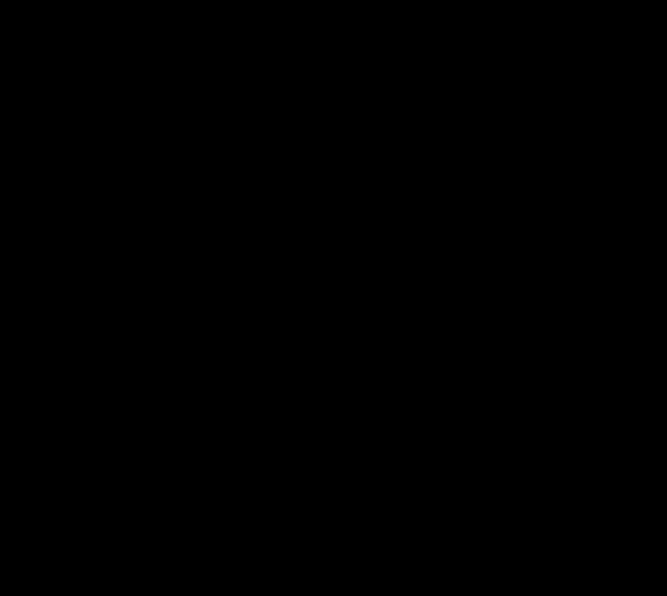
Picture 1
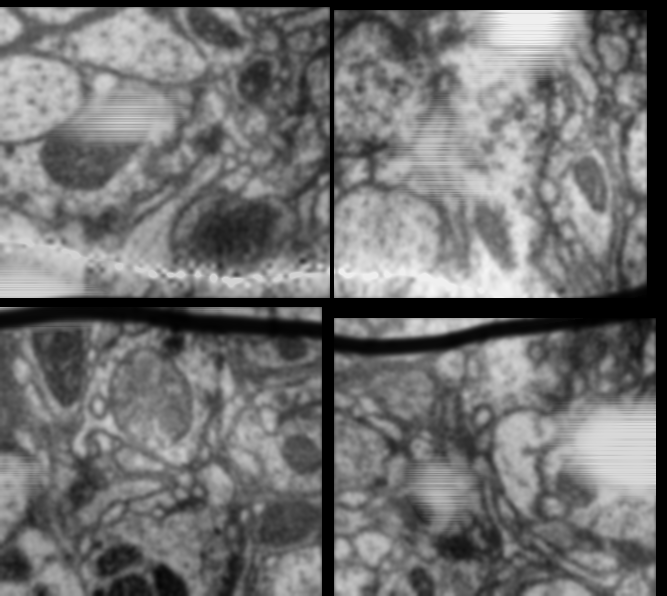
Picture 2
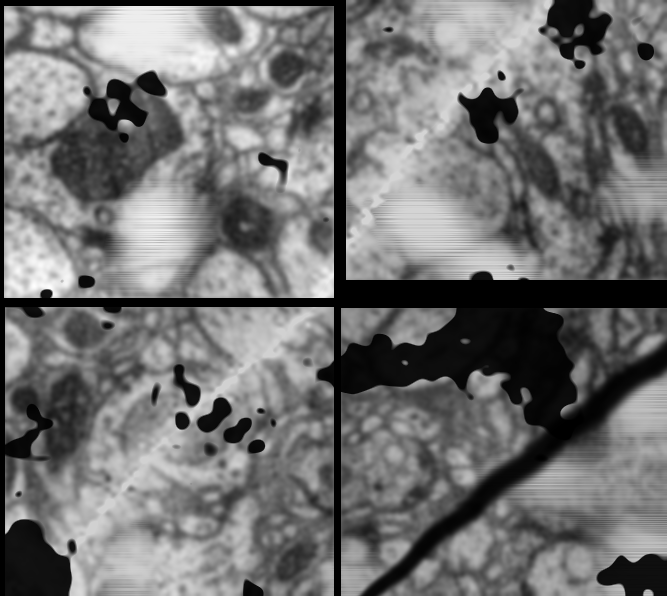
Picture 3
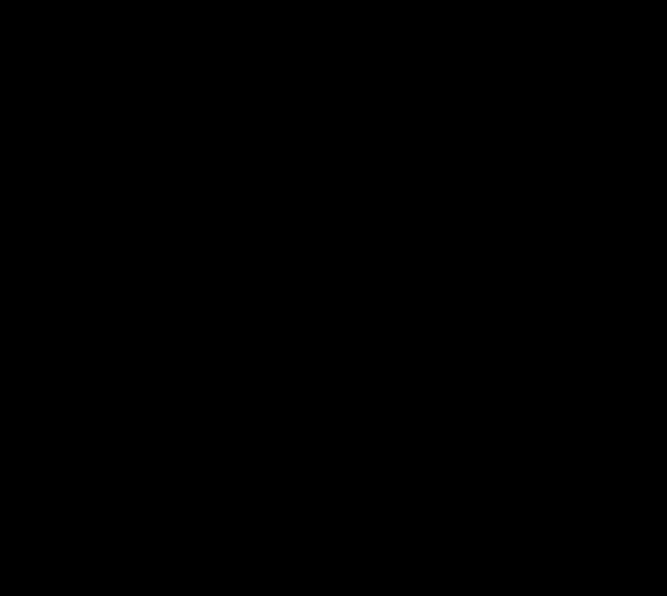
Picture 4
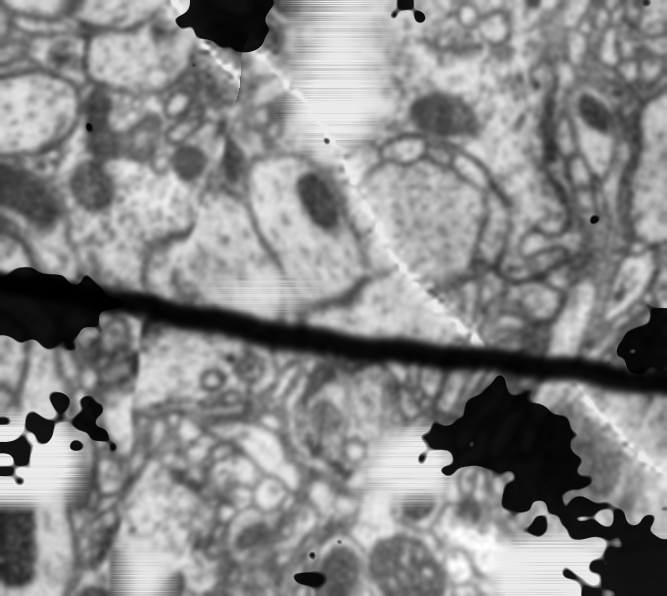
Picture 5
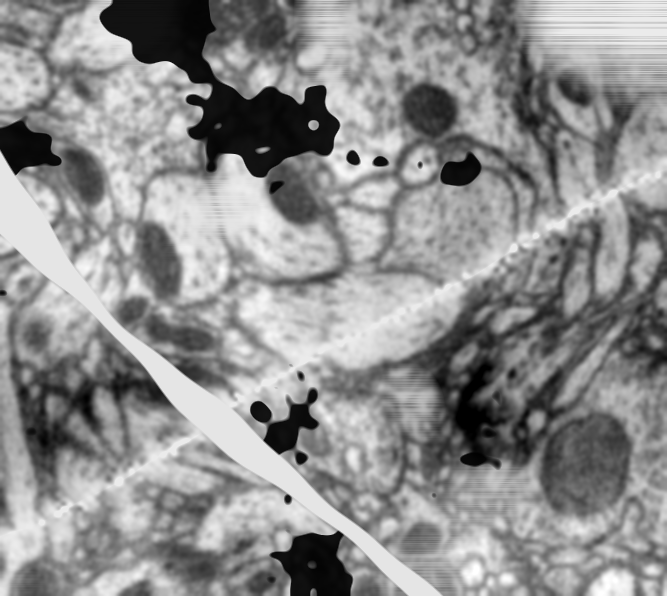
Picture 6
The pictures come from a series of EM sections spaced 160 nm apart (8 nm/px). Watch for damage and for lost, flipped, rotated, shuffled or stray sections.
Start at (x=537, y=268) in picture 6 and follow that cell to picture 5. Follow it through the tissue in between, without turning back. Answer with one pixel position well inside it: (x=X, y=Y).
(x=531, y=298)

